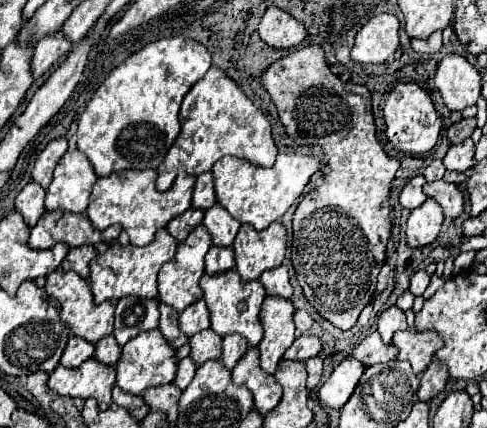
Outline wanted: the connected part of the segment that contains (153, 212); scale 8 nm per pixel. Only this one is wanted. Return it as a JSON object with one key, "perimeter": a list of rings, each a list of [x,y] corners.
{"perimeter":[[[124,169],[122,173],[110,173],[108,177],[100,177],[92,189],[90,195],[90,205],[86,215],[94,223],[98,231],[108,229],[110,225],[118,223],[124,227],[124,231],[130,235],[132,245],[148,245],[156,231],[166,227],[168,221],[172,221],[176,215],[182,215],[190,207],[190,197],[192,197],[192,207],[194,209],[210,209],[216,203],[216,193],[214,193],[214,177],[212,171],[202,173],[198,177],[188,175],[188,173],[178,173],[172,189],[160,193],[156,189],[156,169]]]}

